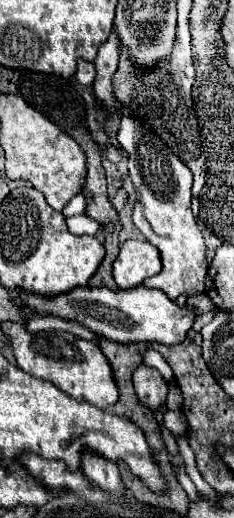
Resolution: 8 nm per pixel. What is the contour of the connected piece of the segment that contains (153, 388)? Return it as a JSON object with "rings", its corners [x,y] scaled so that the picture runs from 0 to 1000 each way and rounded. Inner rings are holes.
{"rings":[[[620,703],[611,710],[585,710],[585,718],[568,718],[568,741],[585,753],[585,768],[611,784],[628,784],[654,795],[705,784],[714,737],[662,710],[637,710]]]}

